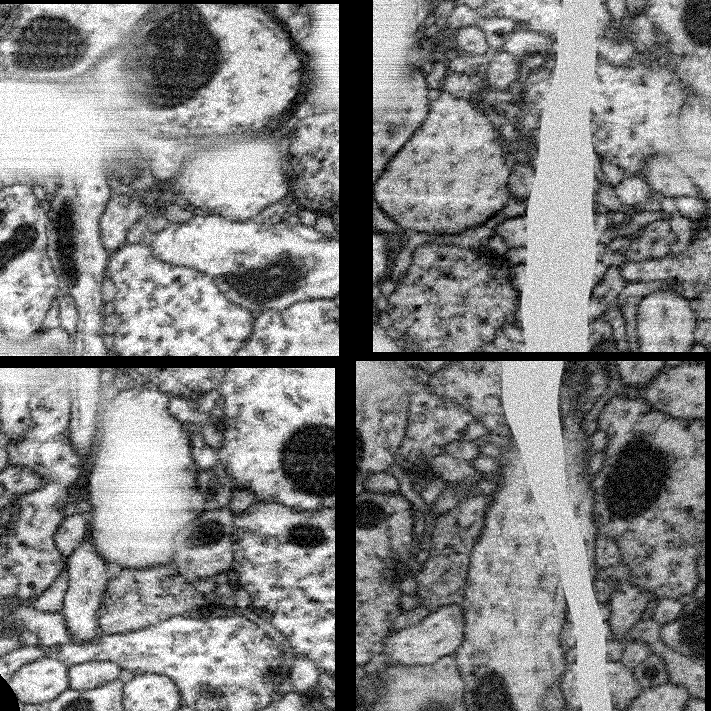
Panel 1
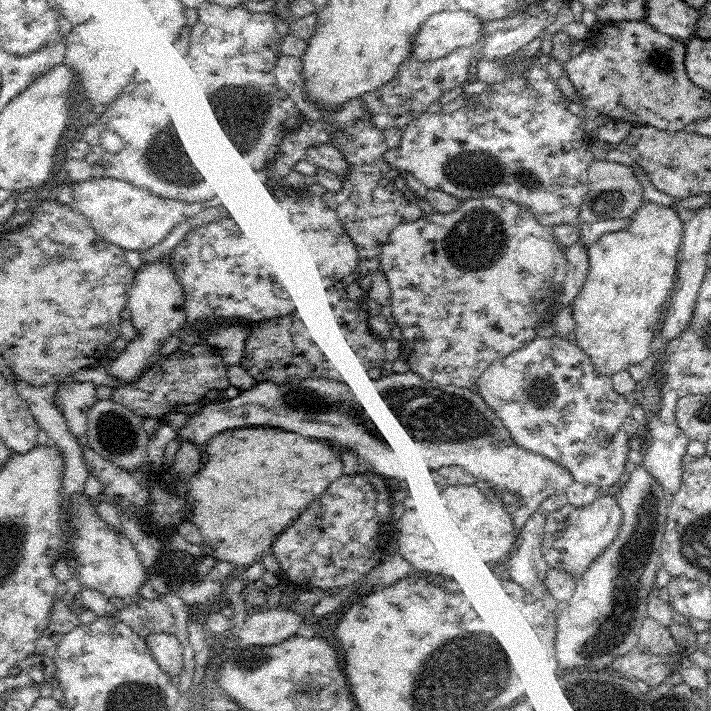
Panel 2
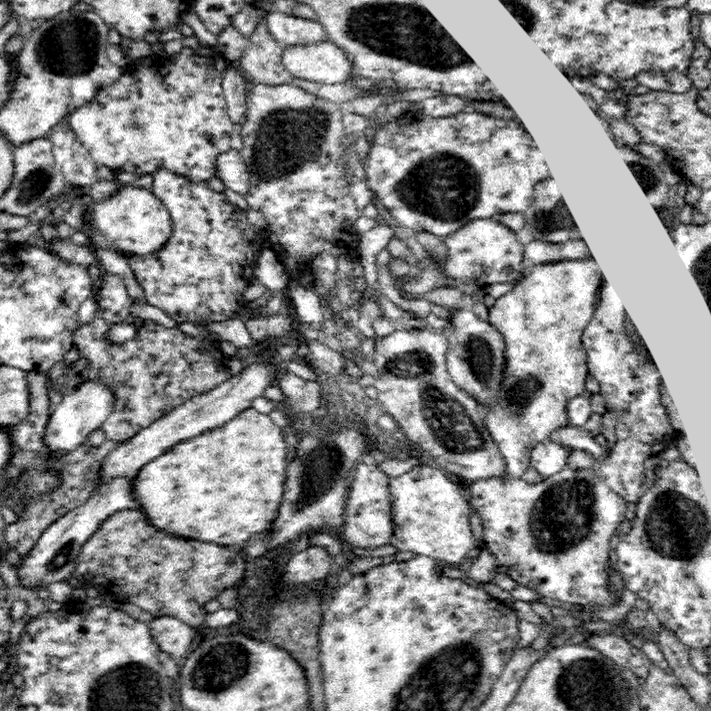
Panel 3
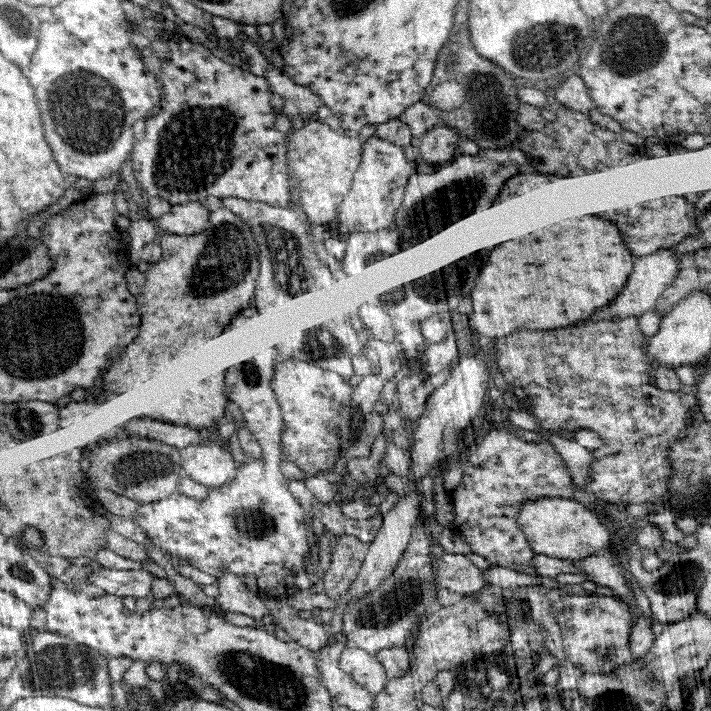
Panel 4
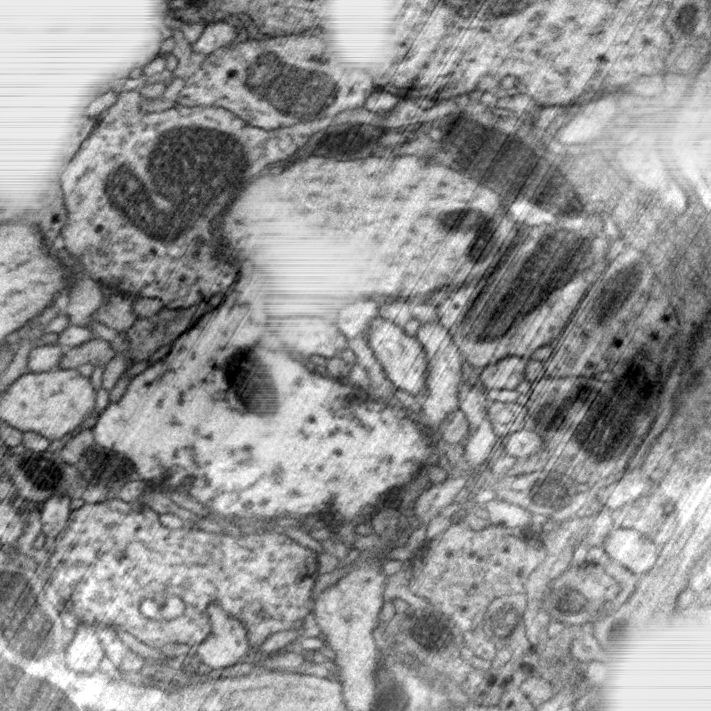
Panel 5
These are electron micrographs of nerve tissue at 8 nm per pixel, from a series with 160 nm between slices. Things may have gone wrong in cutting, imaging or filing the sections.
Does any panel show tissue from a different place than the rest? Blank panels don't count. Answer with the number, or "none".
5

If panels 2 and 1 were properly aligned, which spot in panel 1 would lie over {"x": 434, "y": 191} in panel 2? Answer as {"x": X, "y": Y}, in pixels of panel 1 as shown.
{"x": 388, "y": 482}

